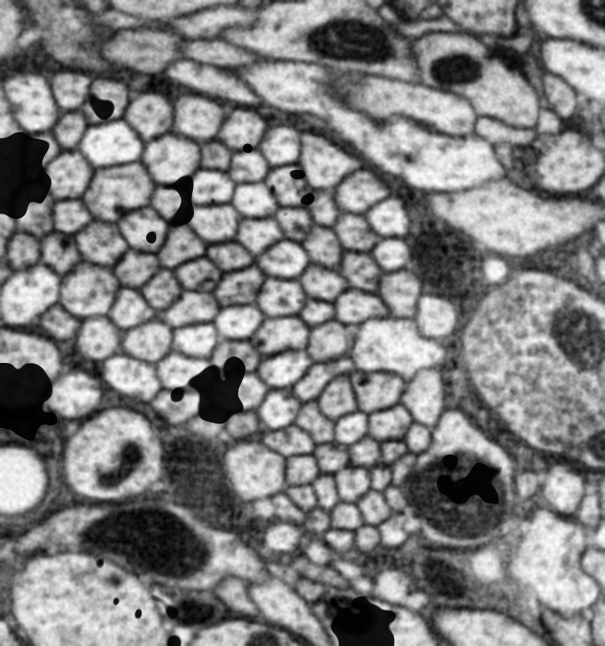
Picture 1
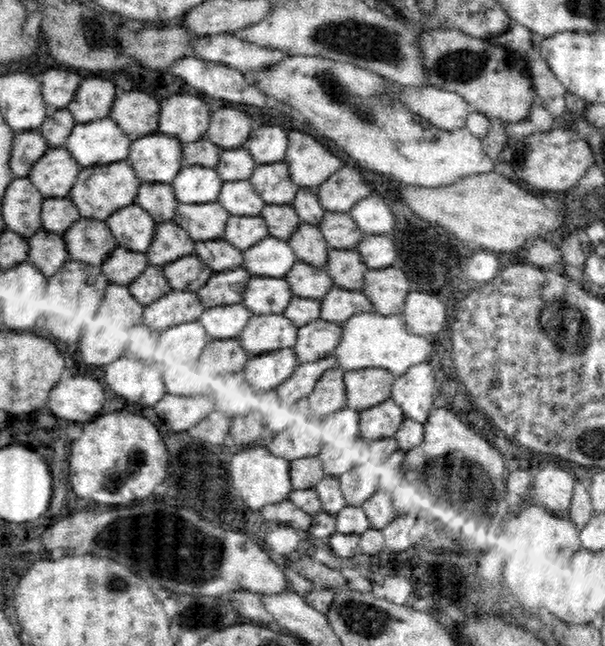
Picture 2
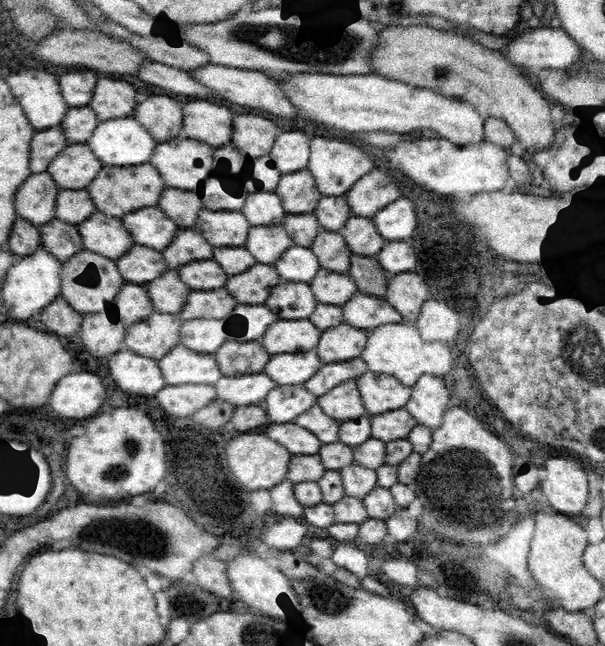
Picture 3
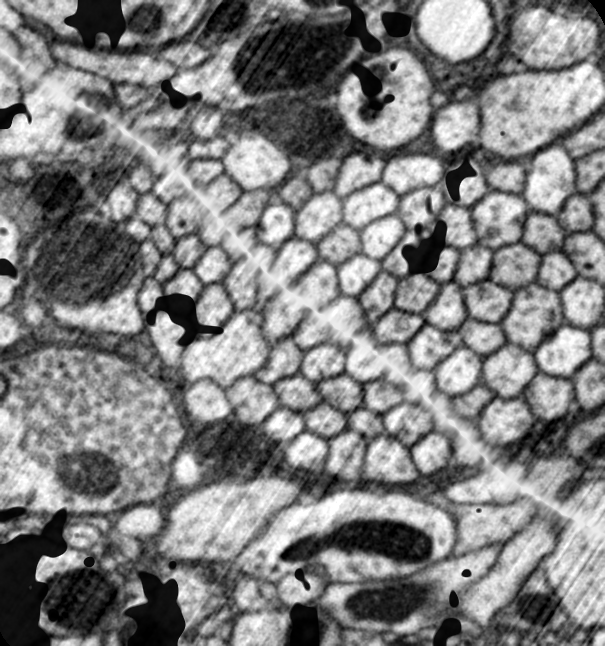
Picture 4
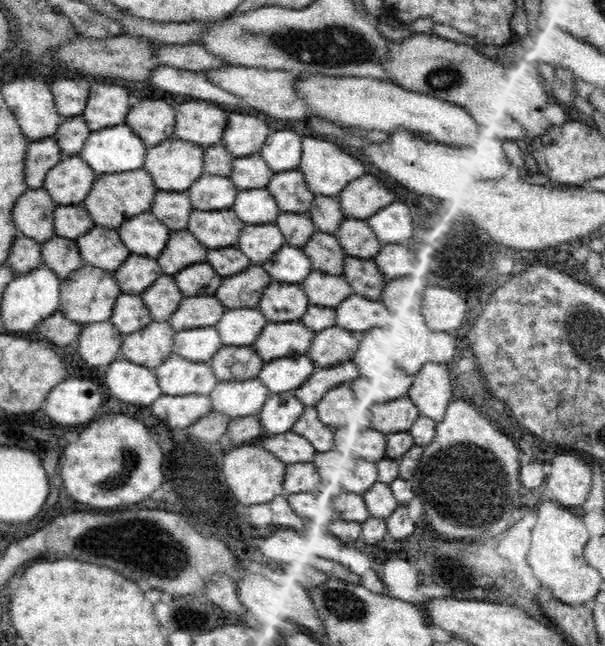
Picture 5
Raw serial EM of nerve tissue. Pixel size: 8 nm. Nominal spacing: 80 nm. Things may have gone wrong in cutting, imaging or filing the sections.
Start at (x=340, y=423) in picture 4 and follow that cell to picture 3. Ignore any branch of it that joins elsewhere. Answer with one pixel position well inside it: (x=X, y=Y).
(x=359, y=233)

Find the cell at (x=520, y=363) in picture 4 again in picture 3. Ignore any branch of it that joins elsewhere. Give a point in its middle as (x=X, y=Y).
(x=187, y=164)

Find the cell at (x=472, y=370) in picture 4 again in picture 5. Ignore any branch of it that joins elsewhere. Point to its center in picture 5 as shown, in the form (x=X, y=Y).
(x=211, y=192)

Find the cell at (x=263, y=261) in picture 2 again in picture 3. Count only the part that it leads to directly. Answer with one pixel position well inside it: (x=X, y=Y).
(x=298, y=264)

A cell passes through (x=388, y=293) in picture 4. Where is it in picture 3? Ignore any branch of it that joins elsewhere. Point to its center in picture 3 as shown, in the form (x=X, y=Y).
(x=253, y=287)

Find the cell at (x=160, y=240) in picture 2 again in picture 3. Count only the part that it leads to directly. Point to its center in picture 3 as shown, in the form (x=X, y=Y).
(x=192, y=247)

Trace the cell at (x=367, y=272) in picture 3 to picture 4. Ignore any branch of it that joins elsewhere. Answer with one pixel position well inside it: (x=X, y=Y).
(x=294, y=393)

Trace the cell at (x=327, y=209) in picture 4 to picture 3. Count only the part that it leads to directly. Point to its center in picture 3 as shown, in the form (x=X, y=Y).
(x=250, y=390)

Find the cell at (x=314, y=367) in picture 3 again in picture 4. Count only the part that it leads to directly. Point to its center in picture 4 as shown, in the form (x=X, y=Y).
(x=294, y=256)

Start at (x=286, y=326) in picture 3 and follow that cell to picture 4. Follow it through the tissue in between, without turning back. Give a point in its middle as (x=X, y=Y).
(x=314, y=289)

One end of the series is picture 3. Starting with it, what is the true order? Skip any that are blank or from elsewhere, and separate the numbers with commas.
3, 5, 1, 2, 4

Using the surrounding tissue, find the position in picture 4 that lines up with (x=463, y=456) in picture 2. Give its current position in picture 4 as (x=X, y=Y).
(x=92, y=308)

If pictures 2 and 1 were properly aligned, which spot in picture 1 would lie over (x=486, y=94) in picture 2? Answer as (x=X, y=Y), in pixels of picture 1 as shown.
(x=494, y=97)

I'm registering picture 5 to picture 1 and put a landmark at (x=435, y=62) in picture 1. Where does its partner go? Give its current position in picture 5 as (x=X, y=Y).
(x=431, y=69)

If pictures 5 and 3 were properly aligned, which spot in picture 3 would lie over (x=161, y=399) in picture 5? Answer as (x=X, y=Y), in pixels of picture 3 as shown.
(x=162, y=392)

